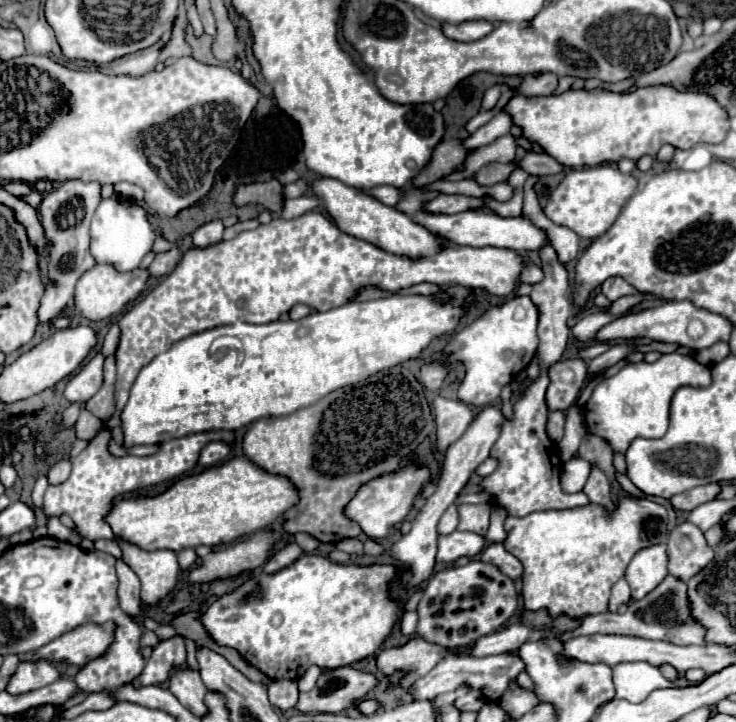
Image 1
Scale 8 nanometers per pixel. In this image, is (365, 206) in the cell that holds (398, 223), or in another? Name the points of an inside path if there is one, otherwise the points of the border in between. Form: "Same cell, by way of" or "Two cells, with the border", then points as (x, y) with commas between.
Same cell, by way of (398, 222)

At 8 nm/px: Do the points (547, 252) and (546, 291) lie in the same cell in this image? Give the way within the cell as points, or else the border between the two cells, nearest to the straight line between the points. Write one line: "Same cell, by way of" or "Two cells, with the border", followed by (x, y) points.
Same cell, by way of (548, 272)

